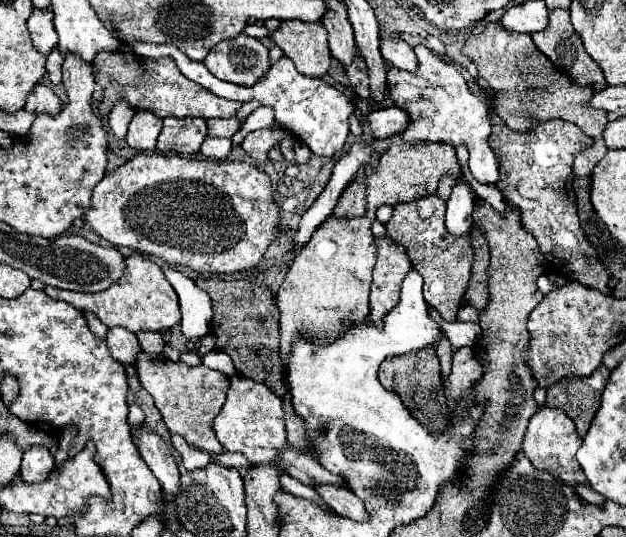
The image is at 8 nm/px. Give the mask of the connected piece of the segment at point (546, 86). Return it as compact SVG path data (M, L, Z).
M488 23L484 27L482 33L478 35L472 35L468 37L466 45L464 45L464 55L468 55L474 65L478 67L478 73L484 81L488 81L488 85L492 87L494 95L494 109L496 113L500 113L500 119L514 131L530 131L536 123L540 121L550 121L550 119L566 119L566 121L572 121L574 125L578 125L588 137L592 137L592 147L576 153L576 159L572 163L572 173L574 177L586 177L592 173L594 165L602 159L602 155L608 151L606 145L604 145L604 139L602 139L602 131L608 123L608 113L606 111L600 111L600 109L594 109L590 105L590 99L594 95L594 87L588 87L588 85L578 85L572 81L572 77L568 77L566 73L560 73L554 63L542 53L538 51L538 47L534 45L532 37L528 33L514 33L514 31L508 31L504 29L500 23Z

